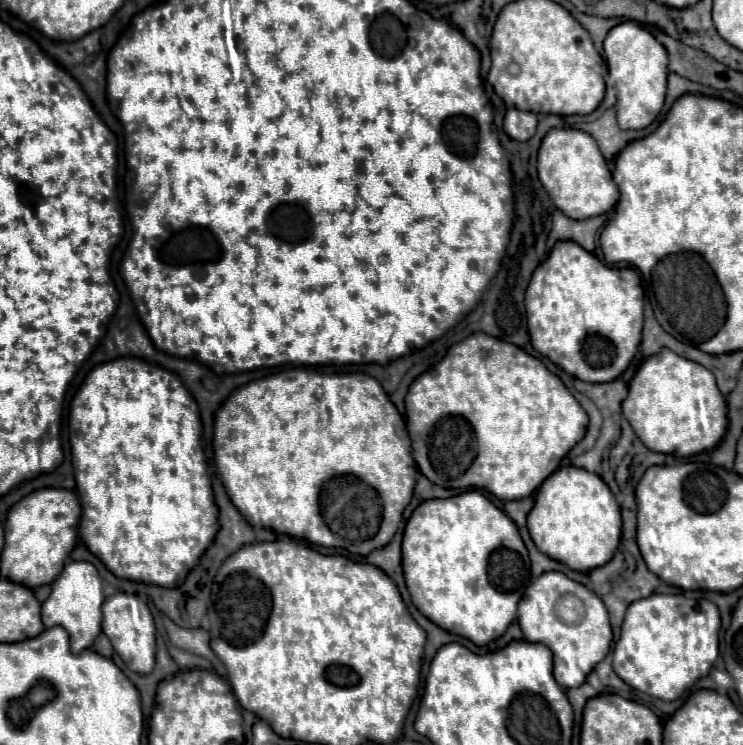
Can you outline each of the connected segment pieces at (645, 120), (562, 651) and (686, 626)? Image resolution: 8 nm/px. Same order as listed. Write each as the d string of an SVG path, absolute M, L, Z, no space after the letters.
M624 21L610 29L604 39L604 53L610 71L610 79L616 83L616 113L620 129L644 129L648 127L664 105L668 55L666 49L636 21Z
M560 571L542 573L526 587L524 599L518 605L518 623L526 641L550 647L554 655L554 679L562 689L582 685L594 665L610 651L612 629L602 599Z
M650 595L634 601L622 623L622 635L614 645L612 667L630 687L674 701L692 683L710 673L718 657L718 607L708 599L688 599L684 595Z

